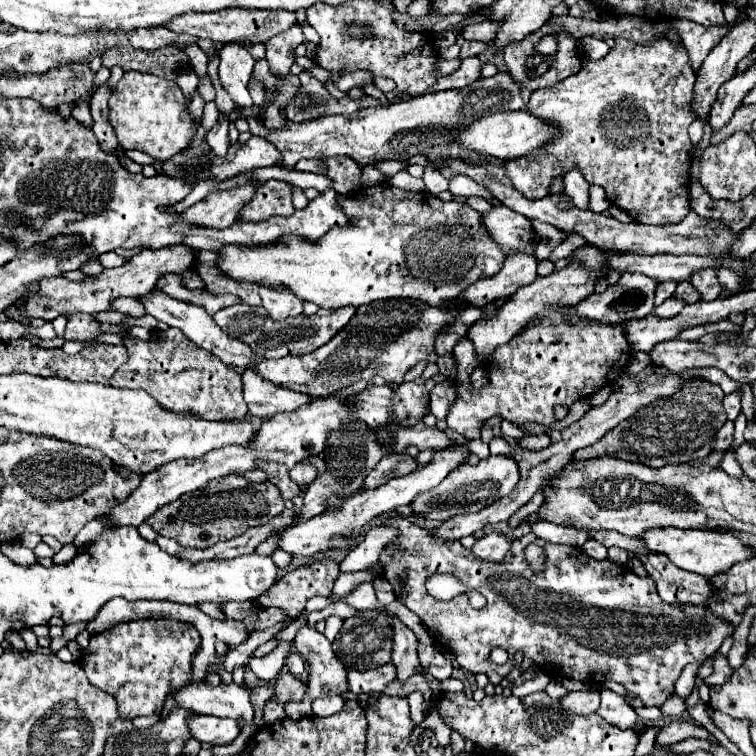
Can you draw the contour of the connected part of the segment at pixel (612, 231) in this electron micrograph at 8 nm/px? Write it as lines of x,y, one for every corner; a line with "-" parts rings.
438,156
438,160
440,160
440,174
446,180
452,180
454,176
464,174
464,176
472,178
474,182
482,184
504,206
510,206
512,210
520,212
522,216
526,216
530,220
536,218
540,222
548,222
566,234
572,234
572,232
580,234
586,238
588,244
594,244
598,248
612,246
612,248
628,250
628,248
638,246
640,254
676,254
678,256
678,254
706,254
706,252
710,252
710,256
726,256
726,248
730,246
730,240
734,240
734,236
730,236
730,232
726,232
726,228
722,228
722,224
710,224
710,220
698,218
692,210
682,222
670,224
670,226
646,226
646,224
638,224
638,222
622,224
622,222
614,220
612,216
604,216
604,214
576,208
572,204
570,196
566,196
566,194
552,194
552,196
546,196
540,200
530,200
530,198
522,196
514,186
502,184
494,176
490,176
488,170
480,162
464,162
464,160
452,158
452,156

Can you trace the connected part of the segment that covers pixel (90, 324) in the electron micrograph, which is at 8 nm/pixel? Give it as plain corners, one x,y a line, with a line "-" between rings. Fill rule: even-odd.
78,312
78,314
74,314
74,316
68,318
66,332
64,332
64,340
92,342
92,340
96,340
100,334
104,334
100,326
102,326
102,324
100,324
98,320
94,320
92,314

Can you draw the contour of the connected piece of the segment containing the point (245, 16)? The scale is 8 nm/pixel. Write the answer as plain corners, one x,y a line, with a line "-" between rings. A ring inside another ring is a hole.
228,8
222,12
186,12
182,16
174,16
168,22
164,22
162,26
166,26
172,32
182,32
182,34
190,34
190,36
198,36
198,38
210,38
212,42
266,42
272,36
288,30
290,26
294,26
298,22
296,12
285,10
262,10
244,8

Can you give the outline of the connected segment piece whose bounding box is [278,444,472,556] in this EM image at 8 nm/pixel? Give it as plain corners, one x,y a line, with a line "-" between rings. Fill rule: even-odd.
460,444
456,448
438,450
428,464
418,466
410,474
400,476
400,478
392,478
390,482
386,482
384,486
380,486
376,490
358,492
358,494
350,496
350,500
346,500
342,506
338,506
338,508
332,506
326,512
322,512
322,514
318,514
318,516
314,516
310,520
298,522
298,524
282,530
280,538
278,538
278,548
282,548
284,552
290,552
290,554
296,554
296,556
314,556
314,554
324,552
324,550
348,550
348,548
354,546
354,540
360,536
362,528
372,518
382,516
382,514
390,514
392,510
410,504
410,500
418,492
426,492
428,488
438,486
452,470
460,468
462,464
466,464
466,460
468,460
470,454
472,452
464,444

